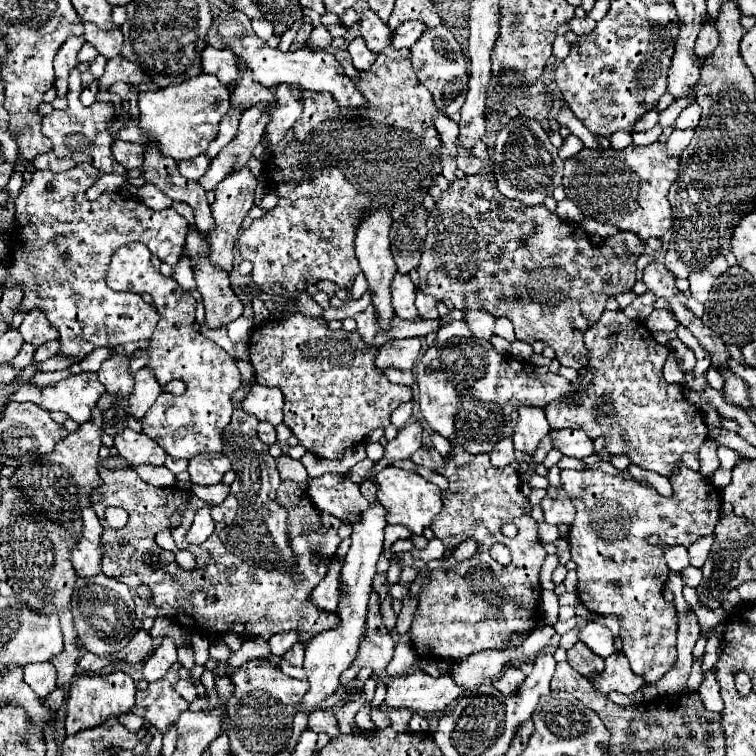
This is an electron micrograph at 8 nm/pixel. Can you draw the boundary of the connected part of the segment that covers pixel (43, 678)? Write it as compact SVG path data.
M30 663L24 665L24 681L34 689L34 693L44 699L56 689L56 671L52 663Z

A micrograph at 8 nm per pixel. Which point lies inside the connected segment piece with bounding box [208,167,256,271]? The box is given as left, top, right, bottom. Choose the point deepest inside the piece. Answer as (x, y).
(235, 195)

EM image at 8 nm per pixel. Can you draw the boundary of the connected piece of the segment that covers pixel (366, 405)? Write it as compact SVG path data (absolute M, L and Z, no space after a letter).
M292 313L290 317L272 317L268 321L264 321L262 325L258 325L250 337L250 361L252 361L252 367L256 371L256 383L258 385L266 385L266 387L278 387L282 389L285 397L285 406L283 408L284 423L292 429L292 433L298 437L300 445L304 445L310 453L318 455L318 457L330 457L330 459L340 459L344 455L344 449L346 447L352 447L352 445L358 445L366 439L366 435L376 429L376 427L388 427L390 425L390 413L404 401L410 401L412 399L412 389L406 387L406 385L394 385L390 383L384 373L380 369L374 367L374 351L378 349L368 349L360 335L356 331L348 333L344 329L340 331L330 331L326 321L320 321L320 319L314 319L314 317L308 317L308 315L302 315L302 313Z

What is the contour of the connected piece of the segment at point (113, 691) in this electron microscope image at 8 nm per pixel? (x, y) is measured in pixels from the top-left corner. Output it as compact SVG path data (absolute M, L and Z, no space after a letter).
M116 671L112 675L104 677L76 677L70 685L70 697L68 697L68 713L66 713L66 735L76 735L78 731L104 725L112 717L120 717L130 713L134 707L134 679L122 671Z

